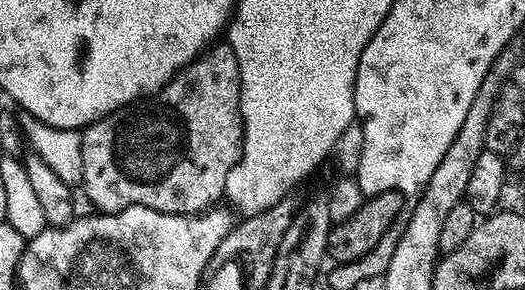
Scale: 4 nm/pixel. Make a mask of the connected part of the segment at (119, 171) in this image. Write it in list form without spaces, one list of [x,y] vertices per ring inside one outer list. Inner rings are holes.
[[[218,41],[213,44],[205,53],[198,56],[189,63],[181,71],[177,71],[175,75],[165,83],[163,87],[156,92],[155,95],[149,96],[145,101],[139,101],[129,107],[122,107],[119,111],[113,111],[108,117],[104,117],[100,121],[91,123],[89,127],[81,132],[82,136],[82,152],[84,153],[84,177],[80,184],[81,190],[86,190],[86,195],[95,203],[97,210],[102,213],[109,213],[112,211],[123,211],[129,207],[147,207],[148,209],[156,209],[163,211],[169,215],[196,215],[217,204],[219,200],[226,194],[226,182],[228,181],[228,173],[232,173],[232,165],[236,165],[236,161],[242,156],[242,114],[240,113],[240,77],[238,76],[238,66],[236,65],[236,55],[232,53],[229,42]]]

